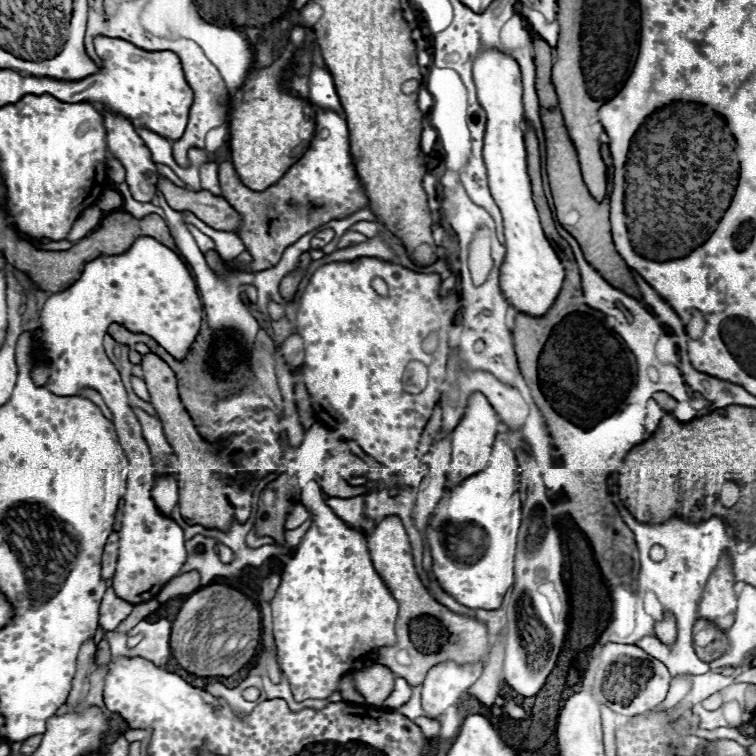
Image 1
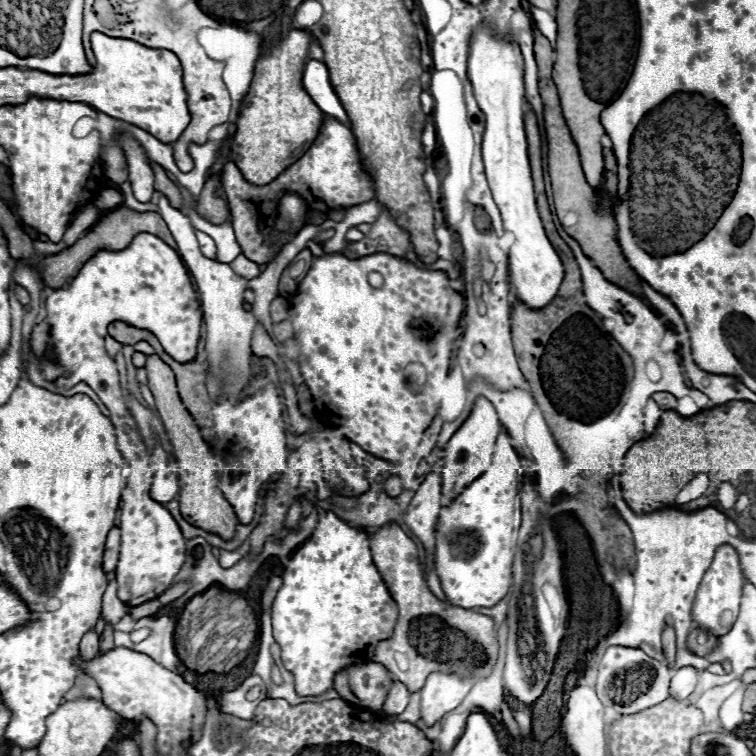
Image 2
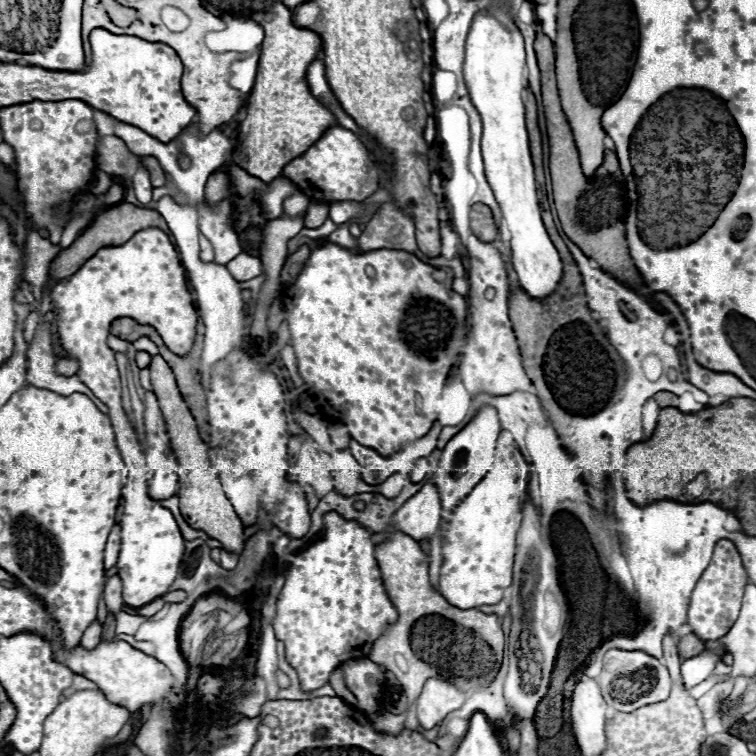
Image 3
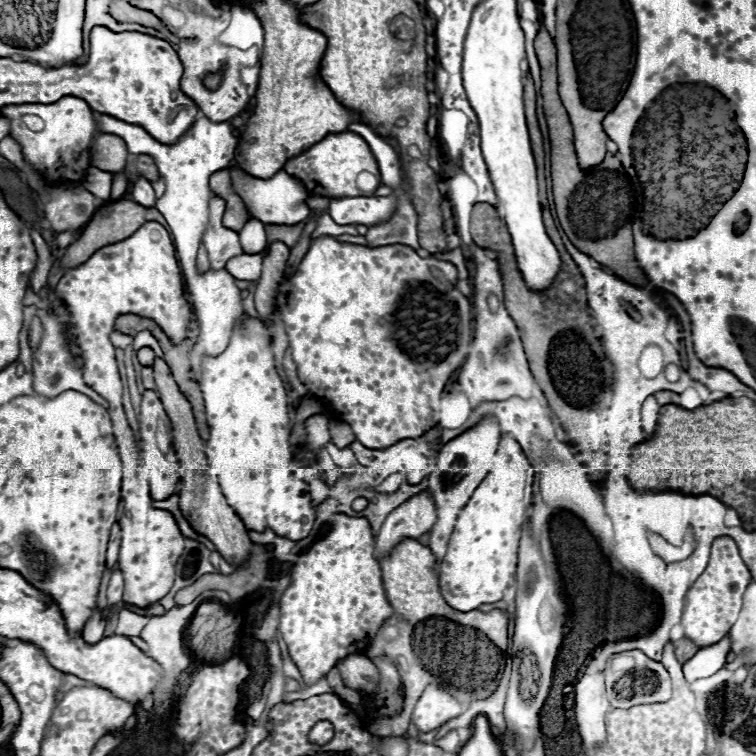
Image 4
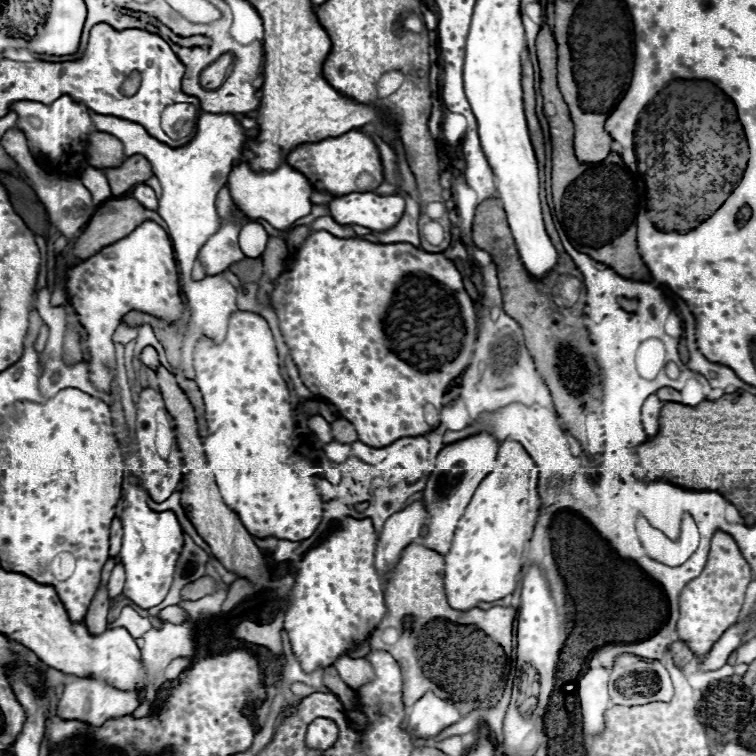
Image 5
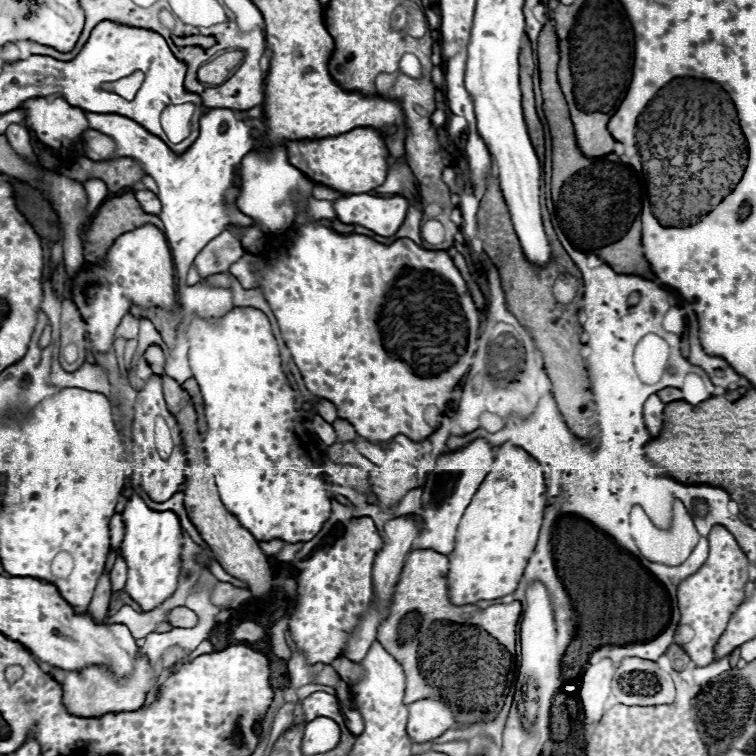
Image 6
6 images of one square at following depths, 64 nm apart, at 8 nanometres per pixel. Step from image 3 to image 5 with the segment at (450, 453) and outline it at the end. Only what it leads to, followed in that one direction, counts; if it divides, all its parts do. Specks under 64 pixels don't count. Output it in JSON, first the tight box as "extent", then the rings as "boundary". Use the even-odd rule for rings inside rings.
{"extent":[422,432,498,554],"boundary":[[[488,432],[466,438],[464,442],[456,442],[456,446],[444,446],[438,454],[434,472],[428,476],[424,488],[424,504],[428,510],[428,526],[422,536],[422,546],[436,550],[438,554],[446,554],[452,546],[452,536],[460,516],[464,514],[470,498],[474,496],[478,484],[492,472],[496,460],[498,442]]]}

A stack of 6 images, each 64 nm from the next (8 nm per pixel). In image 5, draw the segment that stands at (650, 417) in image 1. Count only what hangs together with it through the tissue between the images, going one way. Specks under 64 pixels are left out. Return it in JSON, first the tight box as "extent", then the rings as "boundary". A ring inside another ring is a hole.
{"extent":[642,394,664,436],"boundary":[[[656,394],[648,396],[644,406],[642,406],[642,424],[644,424],[644,430],[648,436],[656,436],[658,432],[658,416],[660,416],[660,408],[664,406],[664,402],[660,402],[656,398]]]}

